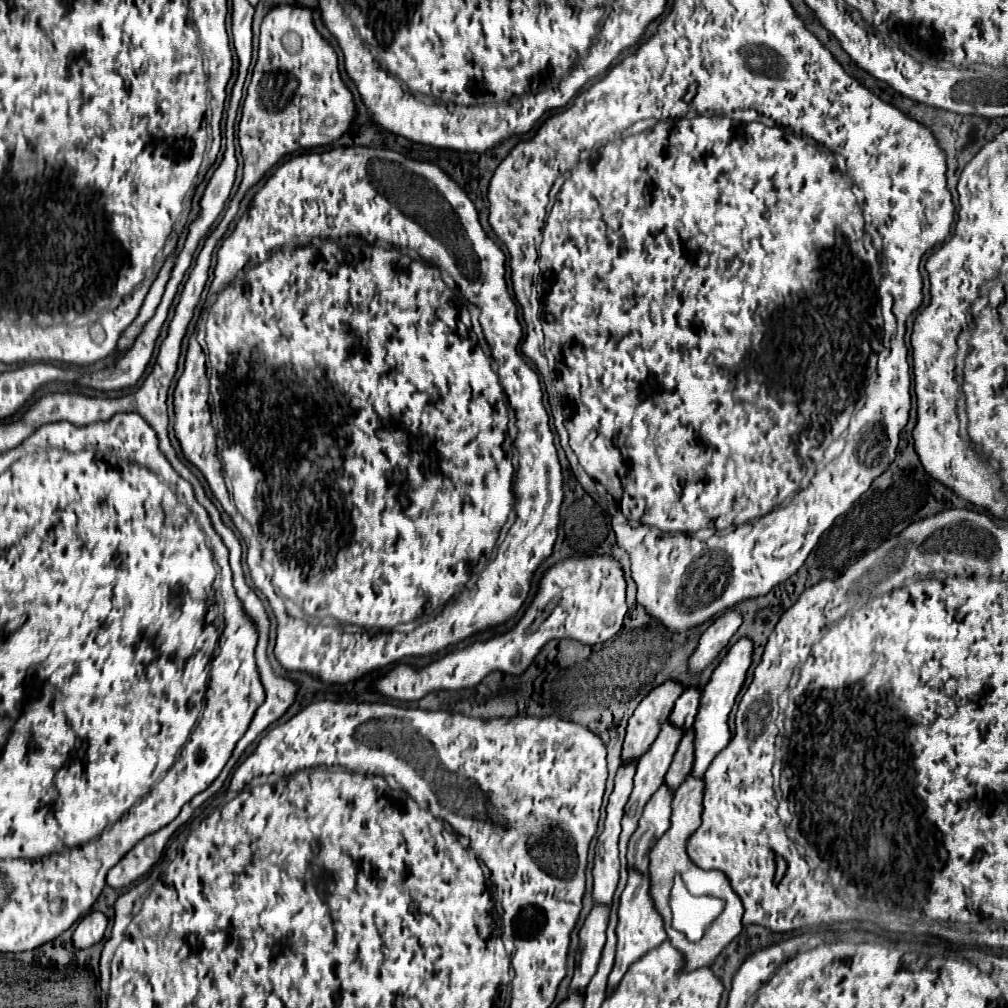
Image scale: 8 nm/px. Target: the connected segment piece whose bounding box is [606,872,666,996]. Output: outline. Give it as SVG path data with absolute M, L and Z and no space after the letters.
M630 872L628 884L620 896L620 908L618 908L618 926L616 926L616 936L618 936L618 948L616 948L616 962L614 968L608 976L608 986L606 986L606 996L612 994L612 990L618 986L618 982L624 978L628 968L640 960L646 952L658 948L666 940L664 924L662 918L656 916L654 904L650 904L650 894L648 894L648 876L638 876L638 872Z

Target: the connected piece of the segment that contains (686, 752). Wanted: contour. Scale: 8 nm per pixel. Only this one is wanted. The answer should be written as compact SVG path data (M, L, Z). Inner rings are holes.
M688 732L682 736L674 760L666 772L666 786L670 790L676 790L686 780L692 768L692 760L694 760L694 734Z

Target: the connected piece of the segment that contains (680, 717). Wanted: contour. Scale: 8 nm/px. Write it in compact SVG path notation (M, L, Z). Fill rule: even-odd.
M698 688L684 690L684 694L676 700L676 706L670 714L670 724L680 728L682 732L692 730L694 716L696 716L696 710L698 710L698 700L700 700L700 690Z

